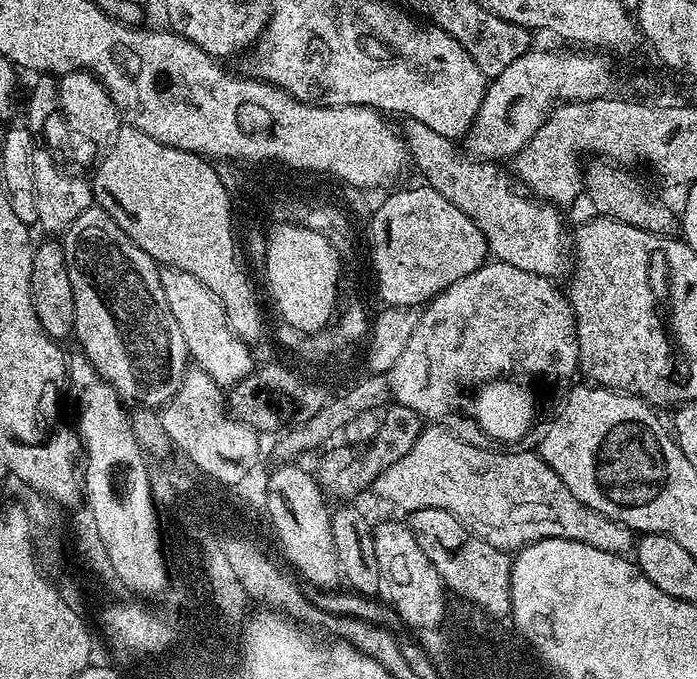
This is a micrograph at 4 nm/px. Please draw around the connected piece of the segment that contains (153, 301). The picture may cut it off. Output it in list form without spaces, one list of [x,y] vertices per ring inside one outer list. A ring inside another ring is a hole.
[[[93,206],[85,210],[70,227],[68,231],[63,233],[62,245],[65,252],[66,269],[69,270],[70,284],[73,286],[74,294],[74,310],[76,311],[76,330],[75,339],[80,339],[79,347],[82,349],[84,356],[98,370],[98,374],[106,382],[110,382],[110,386],[114,386],[114,390],[118,393],[121,400],[131,402],[136,406],[163,406],[168,403],[175,392],[180,390],[180,380],[186,371],[186,365],[189,363],[190,357],[188,347],[186,346],[186,338],[182,338],[182,330],[178,330],[178,321],[175,320],[174,314],[170,314],[170,305],[166,303],[166,294],[162,294],[162,282],[160,281],[161,269],[156,261],[152,260],[144,251],[140,249],[134,242],[130,242],[130,238],[118,226],[118,222],[114,222],[103,209]],[[135,356],[145,356],[146,359],[152,360],[143,368]]]

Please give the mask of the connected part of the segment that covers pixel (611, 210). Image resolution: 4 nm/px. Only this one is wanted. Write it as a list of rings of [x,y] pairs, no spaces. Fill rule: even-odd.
[[[592,158],[583,165],[583,195],[588,196],[596,216],[609,216],[612,220],[626,222],[638,230],[656,232],[660,236],[676,236],[680,231],[680,217],[677,209],[671,208],[664,200],[651,196],[634,177],[627,167],[607,158]]]

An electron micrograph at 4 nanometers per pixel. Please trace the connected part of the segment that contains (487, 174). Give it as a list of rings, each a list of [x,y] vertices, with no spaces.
[[[405,119],[402,124],[402,135],[408,147],[409,155],[414,159],[414,166],[424,176],[423,180],[429,187],[438,190],[447,201],[453,202],[460,210],[478,226],[487,239],[488,249],[491,255],[501,263],[516,266],[520,270],[538,273],[539,276],[547,276],[551,280],[569,273],[572,266],[570,248],[566,246],[566,234],[564,222],[559,214],[561,212],[555,205],[547,201],[539,201],[529,193],[517,194],[515,181],[507,169],[499,163],[486,161],[482,158],[468,155],[465,151],[458,150],[457,144],[451,137],[438,134],[425,123],[416,119]]]

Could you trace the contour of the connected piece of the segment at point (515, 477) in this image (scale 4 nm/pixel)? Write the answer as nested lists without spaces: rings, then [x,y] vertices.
[[[428,426],[414,442],[408,454],[394,462],[377,478],[374,492],[384,500],[389,500],[396,508],[405,508],[408,514],[423,508],[446,510],[458,522],[462,522],[478,538],[490,542],[490,546],[505,550],[519,550],[535,540],[546,538],[566,538],[574,542],[582,542],[586,546],[594,546],[598,550],[628,554],[634,548],[634,533],[616,520],[598,514],[590,506],[578,502],[570,490],[566,490],[566,482],[546,466],[546,462],[532,450],[505,450],[492,452],[491,447],[479,448],[459,440],[453,432],[443,426]]]

